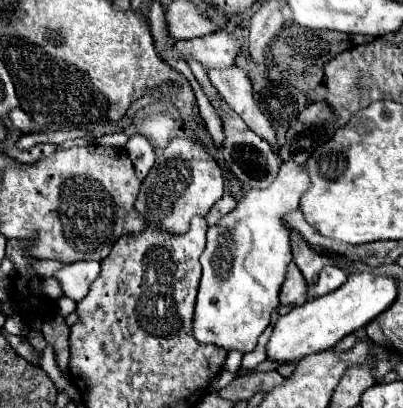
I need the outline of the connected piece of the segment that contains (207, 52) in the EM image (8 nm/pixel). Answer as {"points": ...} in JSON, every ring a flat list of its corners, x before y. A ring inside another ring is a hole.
{"points":[[218,30,214,34,192,38,188,42,176,42,172,56,186,60,188,54,200,58,200,62,204,62,204,68,230,66,240,54,240,40,226,30]]}

